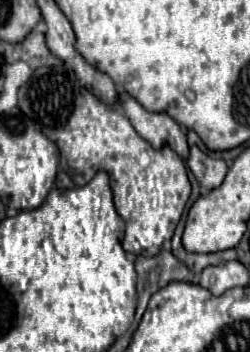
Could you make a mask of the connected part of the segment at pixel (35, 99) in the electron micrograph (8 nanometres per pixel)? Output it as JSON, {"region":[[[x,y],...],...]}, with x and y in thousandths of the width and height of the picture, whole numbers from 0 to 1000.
{"region":[[[172,188],[132,205],[132,216],[92,239],[68,261],[76,307],[108,335],[124,335],[156,369],[204,392],[204,403],[228,409],[244,432],[244,477],[284,500],[284,511],[308,528],[340,528],[348,511],[372,506],[380,489],[420,483],[444,506],[444,540],[460,557],[460,585],[476,614],[500,625],[500,676],[488,679],[488,702],[500,716],[572,722],[572,727],[620,727],[636,722],[660,682],[684,682],[700,642],[732,608],[732,591],[764,551],[764,523],[748,506],[748,483],[732,455],[692,432],[668,409],[636,426],[620,426],[588,398],[564,392],[556,415],[556,381],[524,358],[516,335],[468,307],[468,301],[412,301],[412,284],[380,278],[348,250],[332,250],[300,216],[292,199],[260,188]]]}

